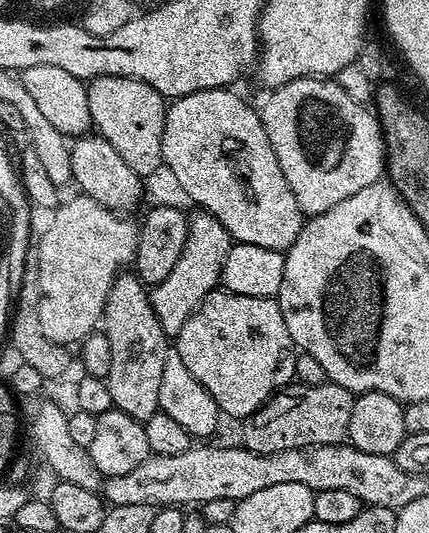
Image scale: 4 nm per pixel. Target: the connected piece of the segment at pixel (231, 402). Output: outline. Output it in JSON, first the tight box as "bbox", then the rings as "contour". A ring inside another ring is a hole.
{"bbox":[176,289,296,421],"contour":[[[225,289],[211,291],[205,301],[191,313],[188,321],[184,321],[184,325],[176,337],[176,350],[180,353],[180,361],[184,361],[184,365],[188,368],[188,373],[192,373],[192,377],[196,377],[196,381],[200,381],[200,385],[204,385],[204,389],[208,389],[212,401],[216,401],[219,412],[223,416],[231,415],[232,418],[238,419],[237,421],[245,420],[247,417],[257,413],[261,407],[265,407],[266,400],[271,395],[283,390],[294,379],[296,348],[292,337],[288,333],[288,325],[284,325],[284,313],[280,313],[278,304],[273,298],[261,299],[260,297],[248,297],[247,295],[234,295]]]}

